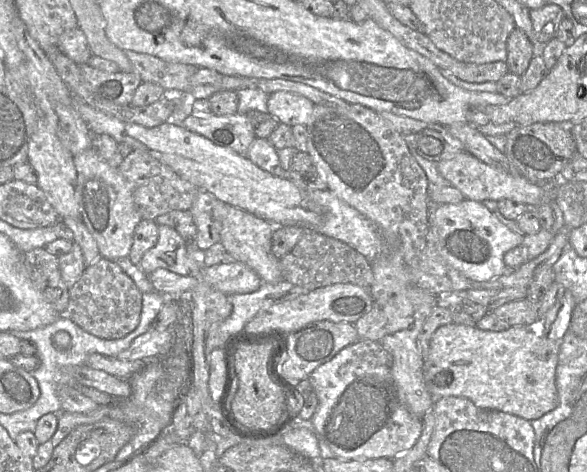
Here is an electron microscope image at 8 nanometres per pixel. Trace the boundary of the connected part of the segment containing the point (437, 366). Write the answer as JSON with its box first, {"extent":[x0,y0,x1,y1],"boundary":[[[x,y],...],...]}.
{"extent":[423,323,560,421],"boundary":[[[450,323],[432,335],[429,354],[423,363],[423,377],[434,399],[455,396],[472,401],[477,407],[509,413],[528,421],[541,418],[558,405],[555,383],[560,343],[539,336],[528,326],[510,326],[501,332],[485,331],[477,326]]]}

